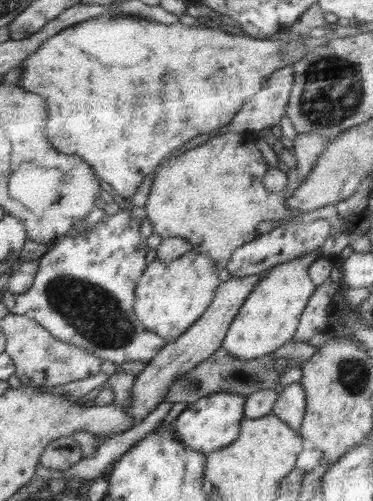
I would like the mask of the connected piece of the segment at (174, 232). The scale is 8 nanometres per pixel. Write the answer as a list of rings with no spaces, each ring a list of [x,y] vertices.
[[[227,132],[220,136],[213,136],[205,145],[189,149],[175,157],[161,162],[154,173],[153,184],[145,204],[147,217],[151,221],[152,233],[160,235],[162,239],[168,237],[185,238],[192,245],[191,251],[208,254],[219,271],[227,266],[233,252],[245,243],[256,238],[257,225],[261,221],[279,221],[287,217],[291,221],[302,215],[284,204],[284,193],[274,194],[265,189],[262,184],[265,172],[271,167],[257,144],[251,137],[245,137],[245,132]]]

